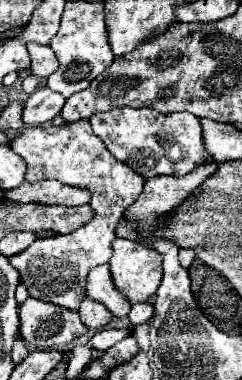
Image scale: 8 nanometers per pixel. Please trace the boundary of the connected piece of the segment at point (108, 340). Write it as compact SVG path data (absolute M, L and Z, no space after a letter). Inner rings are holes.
M101 329L93 335L93 339L89 341L93 349L99 349L99 351L107 351L111 349L115 343L119 343L121 339L125 339L127 335L131 335L129 329Z

